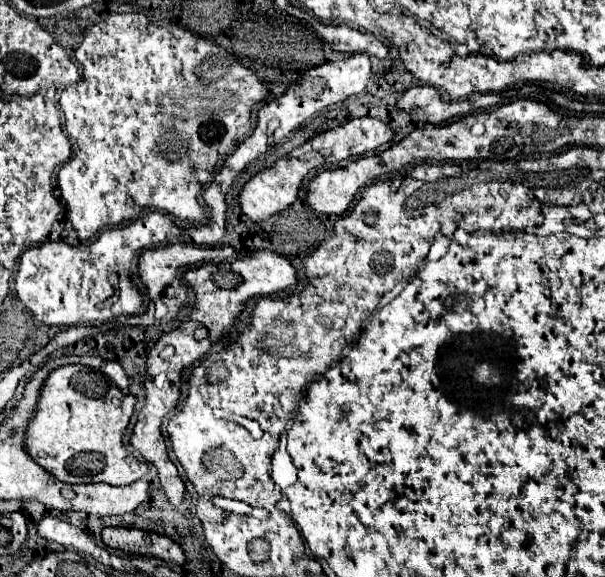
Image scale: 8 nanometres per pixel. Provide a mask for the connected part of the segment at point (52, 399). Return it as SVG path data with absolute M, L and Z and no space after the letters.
M83 364L59 366L43 382L37 410L25 426L23 446L41 468L61 482L131 484L147 474L147 464L131 456L123 444L123 430L133 416L133 406L135 398L121 394L105 374Z

